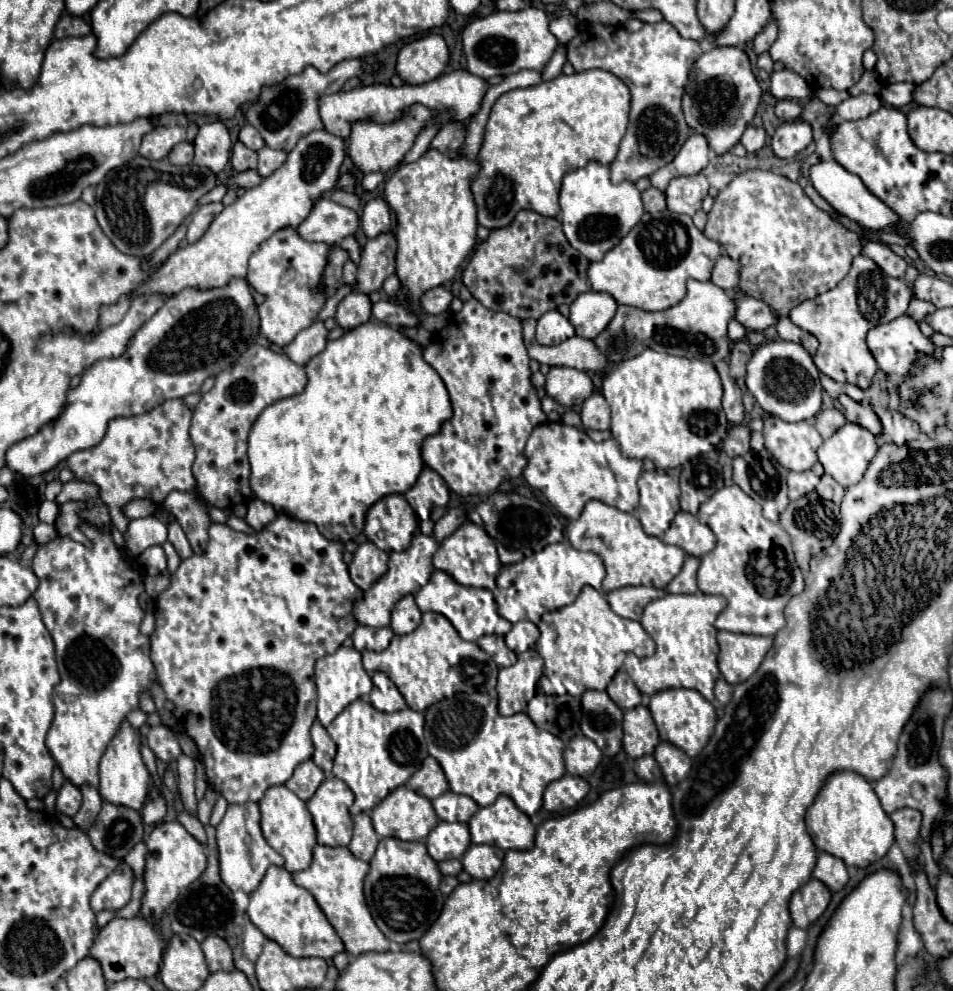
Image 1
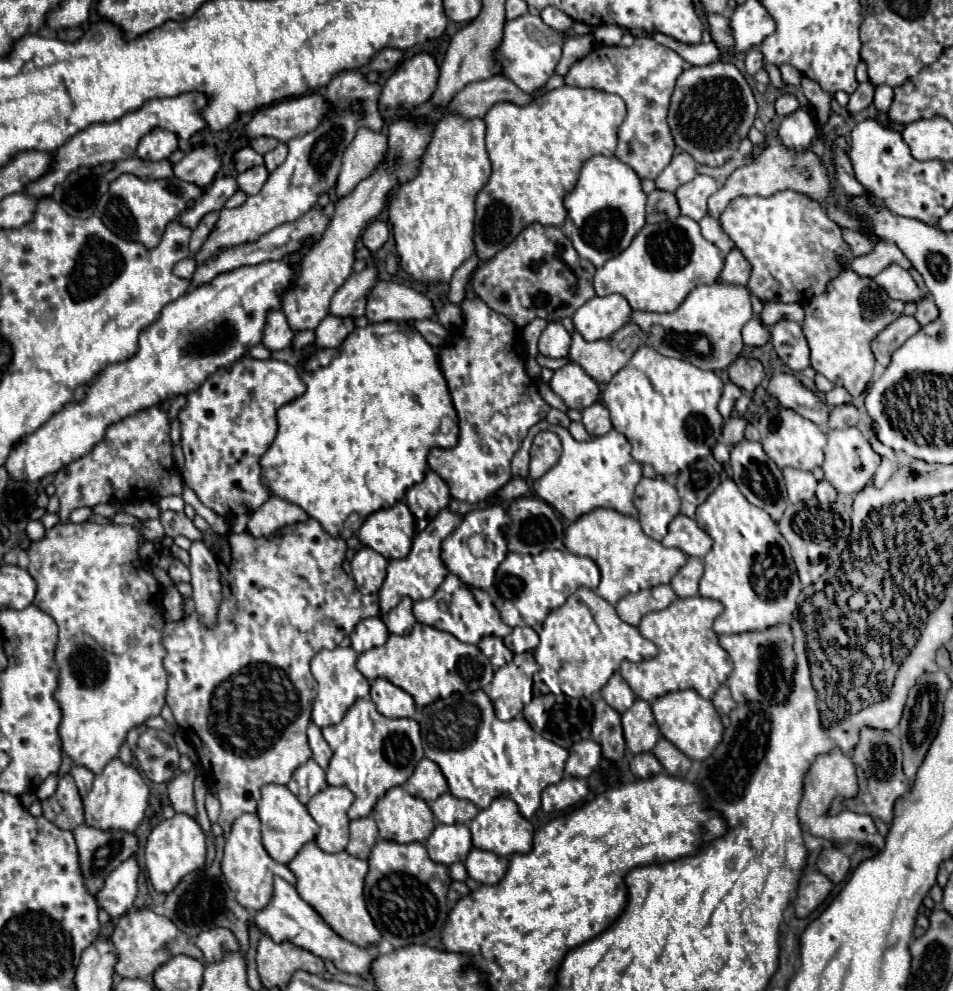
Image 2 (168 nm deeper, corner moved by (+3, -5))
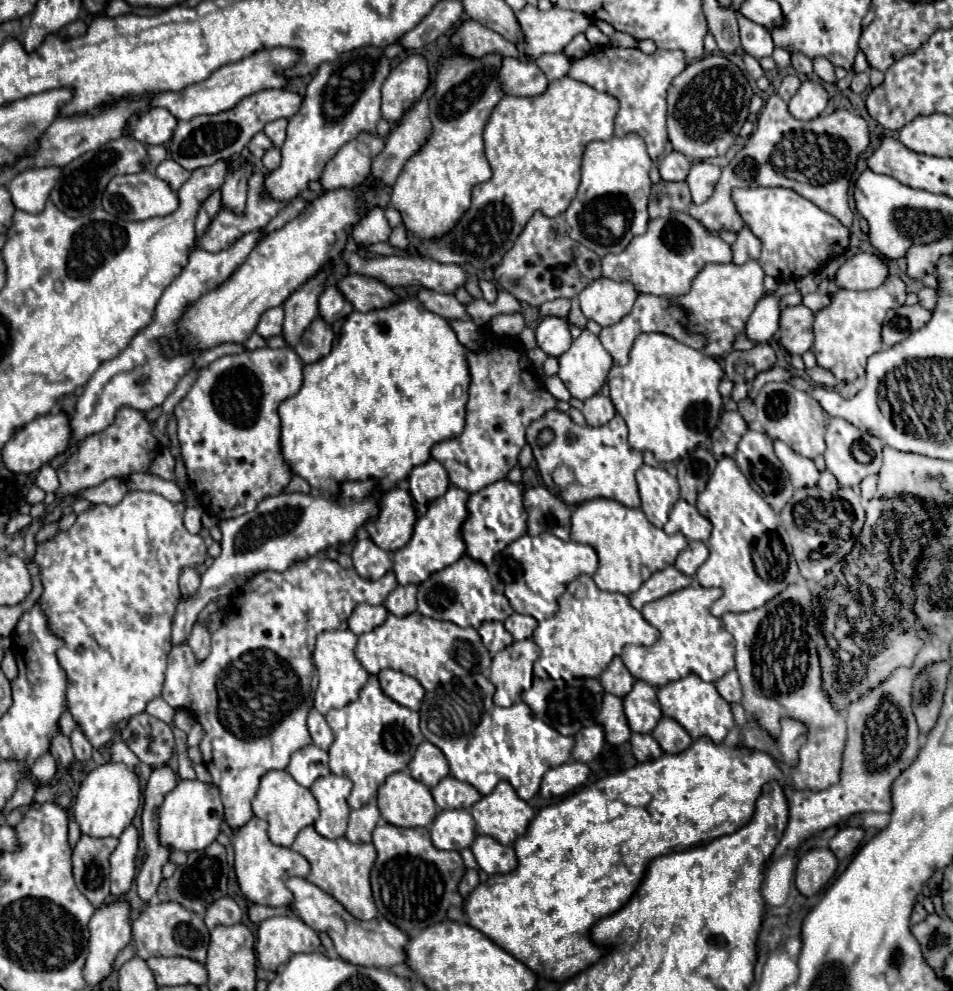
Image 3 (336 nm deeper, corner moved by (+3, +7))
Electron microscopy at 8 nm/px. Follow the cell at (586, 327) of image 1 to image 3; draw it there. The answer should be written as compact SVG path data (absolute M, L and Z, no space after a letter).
M596 279L580 295L580 309L586 319L596 321L602 327L618 323L624 315L632 311L638 293L630 281L618 283L612 279Z

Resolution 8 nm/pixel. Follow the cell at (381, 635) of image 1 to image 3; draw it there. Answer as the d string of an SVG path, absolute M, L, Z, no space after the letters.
M360 603L352 611L348 625L350 625L350 631L354 635L362 635L362 633L368 633L374 627L382 625L386 621L386 617L388 617L388 611L384 609L384 605L374 607L374 605L368 605L368 603Z

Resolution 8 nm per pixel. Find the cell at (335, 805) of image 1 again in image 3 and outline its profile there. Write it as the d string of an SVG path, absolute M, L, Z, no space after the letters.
M330 773L328 777L316 779L316 785L312 785L310 791L320 807L320 817L314 823L316 831L326 839L344 837L350 815L346 799L352 791L352 781L348 781L348 777Z

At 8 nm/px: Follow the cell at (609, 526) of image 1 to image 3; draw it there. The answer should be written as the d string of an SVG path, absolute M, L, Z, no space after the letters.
M592 499L580 503L572 513L570 539L576 543L586 543L596 549L600 567L594 573L594 583L602 591L630 595L634 593L652 573L674 565L678 553L688 545L682 533L666 535L662 529L654 527L642 509L626 507L614 499Z

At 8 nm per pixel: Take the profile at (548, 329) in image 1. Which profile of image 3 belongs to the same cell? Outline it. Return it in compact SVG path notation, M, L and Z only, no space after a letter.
M544 317L536 327L536 339L546 355L560 357L572 343L570 325L562 317Z

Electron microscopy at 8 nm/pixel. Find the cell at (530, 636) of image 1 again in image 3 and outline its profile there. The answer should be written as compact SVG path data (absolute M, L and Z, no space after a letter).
M514 613L514 615L510 615L510 617L504 621L504 627L512 633L512 637L514 637L516 641L522 641L522 639L532 637L536 625L538 625L538 621L536 621L534 617L530 617L530 615L520 615L520 613Z

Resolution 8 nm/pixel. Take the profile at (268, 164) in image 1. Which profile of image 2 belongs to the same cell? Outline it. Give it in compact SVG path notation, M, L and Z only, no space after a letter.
M264 165L252 167L252 169L242 171L242 173L236 175L236 183L238 183L240 191L244 191L246 195L256 195L262 189L266 179L268 179L268 171L266 171Z

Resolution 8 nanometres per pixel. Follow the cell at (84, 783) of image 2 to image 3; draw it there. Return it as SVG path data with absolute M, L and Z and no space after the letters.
M76 727L74 731L72 731L72 735L70 735L70 741L72 741L72 751L74 751L74 755L76 755L76 761L78 763L88 763L90 759L92 759L92 745L88 743L88 739L82 735L82 731Z

